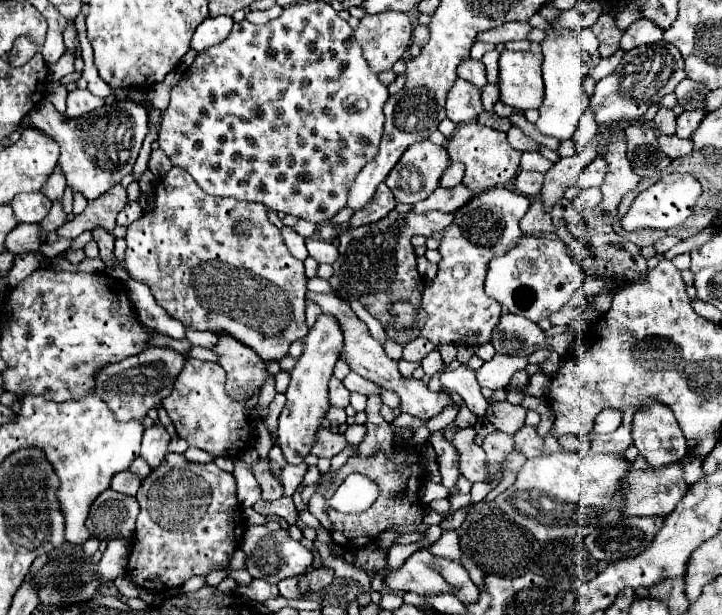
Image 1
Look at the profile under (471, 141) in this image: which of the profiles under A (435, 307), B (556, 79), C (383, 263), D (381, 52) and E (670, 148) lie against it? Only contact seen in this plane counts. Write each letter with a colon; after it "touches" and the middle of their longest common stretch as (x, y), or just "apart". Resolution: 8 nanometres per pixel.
A: touches (488, 188)
B: apart
C: apart
D: apart
E: apart

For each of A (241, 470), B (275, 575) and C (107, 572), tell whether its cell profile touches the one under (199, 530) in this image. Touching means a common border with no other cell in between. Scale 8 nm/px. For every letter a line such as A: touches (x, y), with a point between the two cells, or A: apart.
A: touches (235, 490)
B: touches (242, 536)
C: touches (128, 557)

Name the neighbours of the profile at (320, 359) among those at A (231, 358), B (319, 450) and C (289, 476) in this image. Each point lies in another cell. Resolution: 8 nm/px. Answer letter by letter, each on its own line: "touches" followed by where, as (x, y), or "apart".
A: apart
B: touches (314, 439)
C: touches (296, 463)

